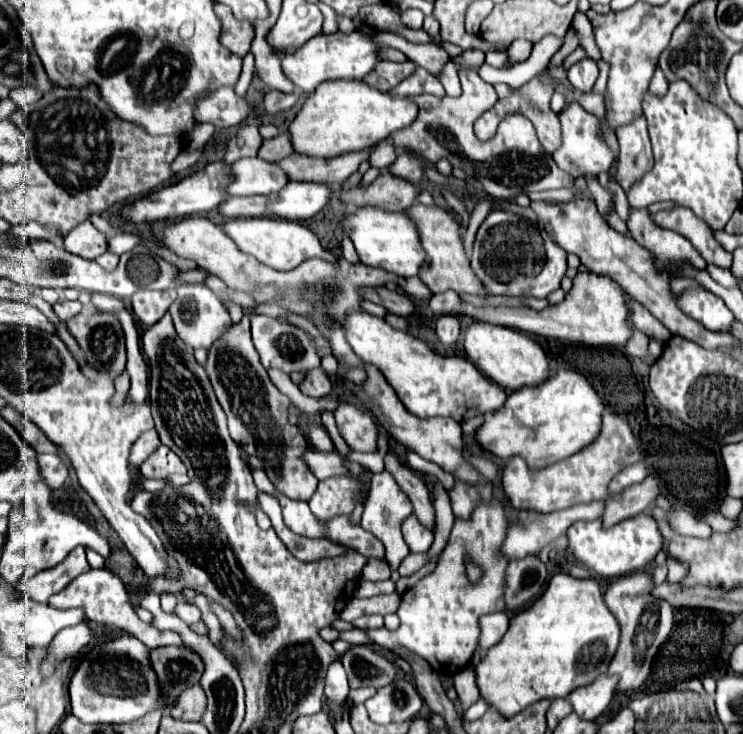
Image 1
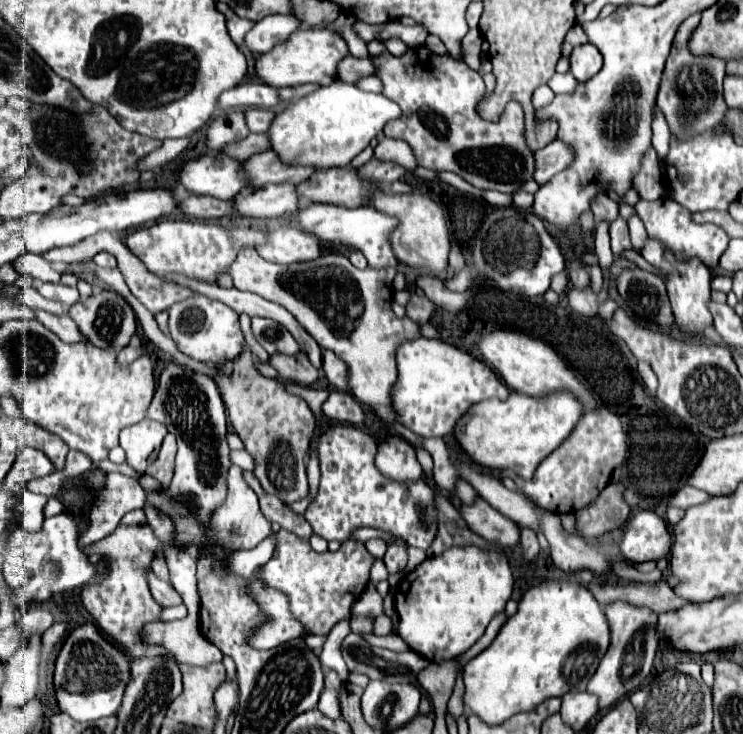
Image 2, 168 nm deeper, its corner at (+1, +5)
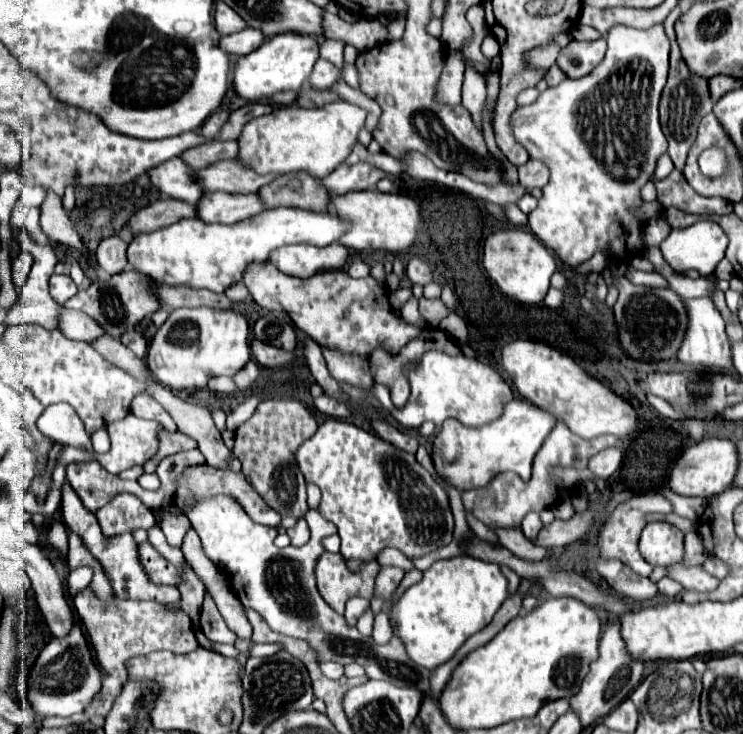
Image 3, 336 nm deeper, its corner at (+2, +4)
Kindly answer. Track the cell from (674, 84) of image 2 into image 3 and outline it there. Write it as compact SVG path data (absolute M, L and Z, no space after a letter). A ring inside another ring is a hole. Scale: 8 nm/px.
M674 7L670 11L670 15L662 21L662 27L670 39L670 45L672 45L672 51L670 51L670 73L668 73L668 83L662 91L662 99L660 99L660 123L662 123L662 131L668 139L668 155L674 163L674 167L678 171L682 171L684 163L686 163L686 155L696 139L696 129L698 129L698 123L704 115L708 115L712 111L712 101L710 101L710 95L708 95L708 87L706 87L706 79L702 77L696 77L696 75L690 75L684 59L680 57L680 49L678 49L678 43L676 43L676 35L674 35L674 19L678 19L682 13L680 7Z

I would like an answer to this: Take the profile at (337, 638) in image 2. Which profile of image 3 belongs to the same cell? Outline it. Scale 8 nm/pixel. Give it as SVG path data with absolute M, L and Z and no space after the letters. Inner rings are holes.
M352 597L348 603L346 603L346 613L344 613L344 617L346 617L346 621L350 623L350 625L356 625L356 621L358 621L358 617L366 611L370 607L370 601L368 599L360 599L360 597Z

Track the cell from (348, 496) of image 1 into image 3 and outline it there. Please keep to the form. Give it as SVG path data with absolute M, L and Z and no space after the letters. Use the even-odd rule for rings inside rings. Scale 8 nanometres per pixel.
M328 418L318 427L314 437L296 449L294 459L304 479L320 487L322 501L318 511L338 527L338 535L342 539L340 553L344 561L348 561L348 569L352 573L360 569L360 563L376 561L378 553L386 547L394 547L408 559L416 559L452 541L454 517L444 487L436 483L434 477L416 461L416 455L408 455L406 451L392 447L378 435L372 435L346 421Z

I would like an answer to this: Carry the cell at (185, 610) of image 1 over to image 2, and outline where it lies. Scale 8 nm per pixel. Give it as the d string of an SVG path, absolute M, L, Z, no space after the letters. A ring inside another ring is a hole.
M153 574L149 576L149 586L151 586L151 594L159 606L179 606L181 604L181 596L175 592L175 588L171 584L155 578Z

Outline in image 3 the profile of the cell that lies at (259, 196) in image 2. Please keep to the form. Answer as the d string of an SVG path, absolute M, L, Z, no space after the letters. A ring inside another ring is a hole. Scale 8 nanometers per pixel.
M204 193L200 197L200 203L196 207L196 217L202 219L204 223L224 223L232 225L238 221L244 221L264 209L260 199L250 193L250 195L232 195L232 193Z

